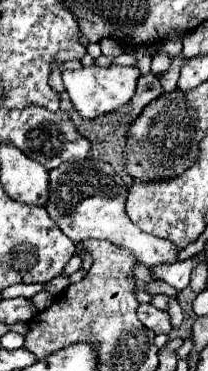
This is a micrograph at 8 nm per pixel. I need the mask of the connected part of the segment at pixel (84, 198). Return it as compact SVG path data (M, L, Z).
M103 115L101 119L79 119L73 121L85 137L91 139L91 151L83 161L73 163L61 163L61 167L53 169L49 173L49 199L47 199L47 213L57 223L57 227L75 243L87 239L105 239L113 245L129 249L135 259L145 263L147 267L157 263L175 263L179 261L179 249L177 245L169 243L167 239L157 239L155 235L149 235L141 231L129 215L125 215L125 199L127 191L131 187L133 177L127 175L125 167L125 139L115 129L115 121L119 115Z

